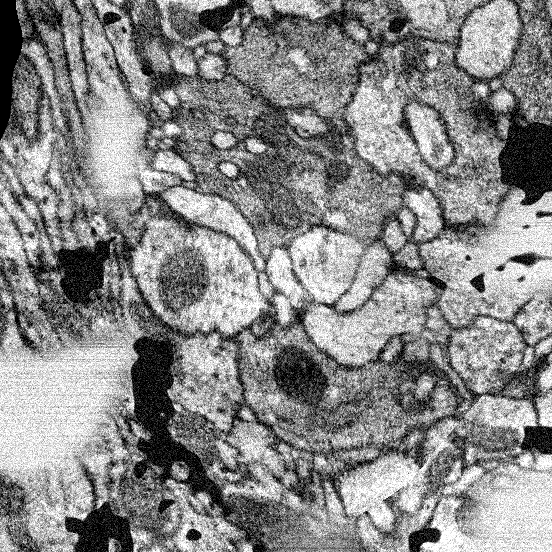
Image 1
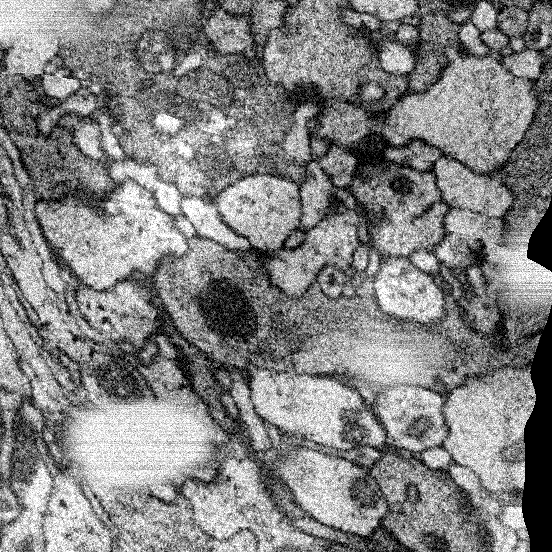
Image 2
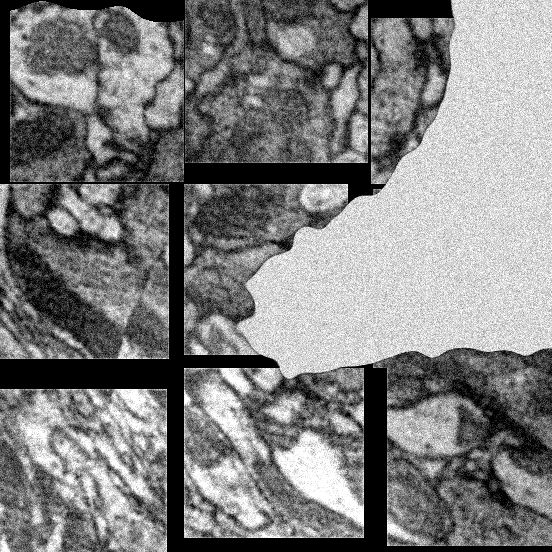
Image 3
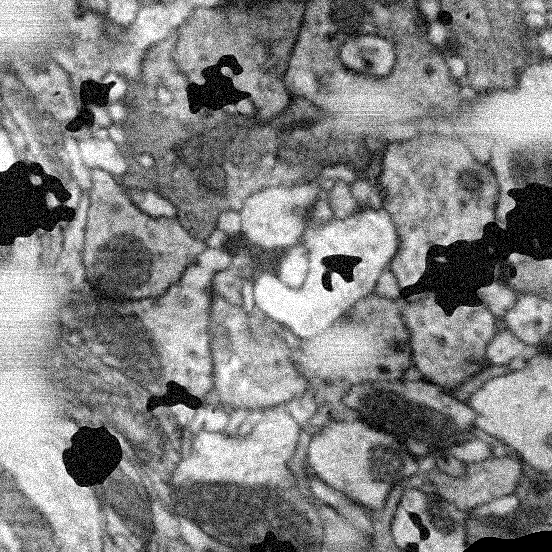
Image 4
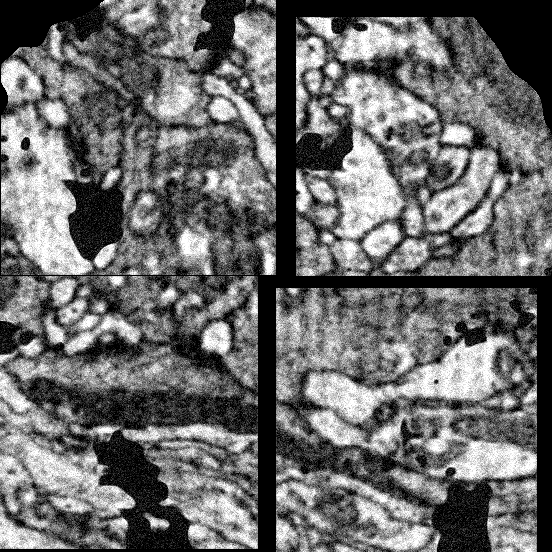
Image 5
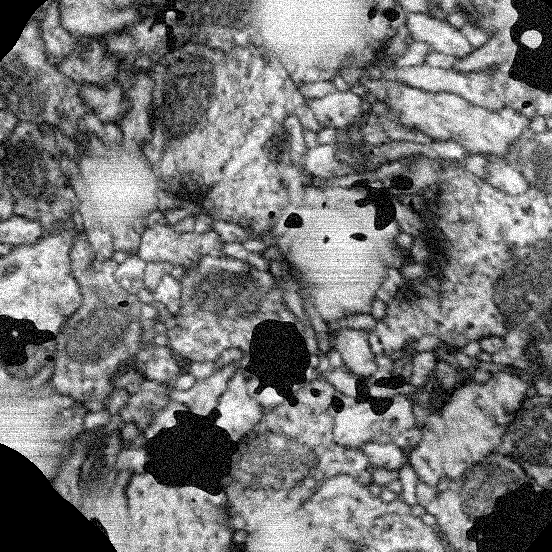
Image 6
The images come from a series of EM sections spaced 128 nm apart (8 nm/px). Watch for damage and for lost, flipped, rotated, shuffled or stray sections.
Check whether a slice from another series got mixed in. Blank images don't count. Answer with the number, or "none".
6

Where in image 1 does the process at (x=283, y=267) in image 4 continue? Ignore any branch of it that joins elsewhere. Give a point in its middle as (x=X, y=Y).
(x=374, y=267)

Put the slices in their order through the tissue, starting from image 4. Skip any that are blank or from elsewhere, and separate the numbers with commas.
4, 1, 2, 5, 3

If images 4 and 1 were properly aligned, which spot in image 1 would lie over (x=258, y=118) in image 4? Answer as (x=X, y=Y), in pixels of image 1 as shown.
(x=318, y=155)

